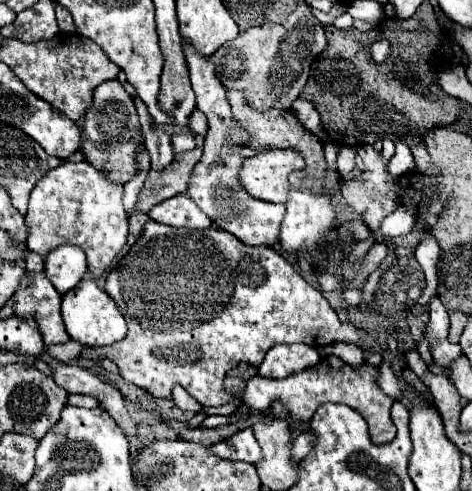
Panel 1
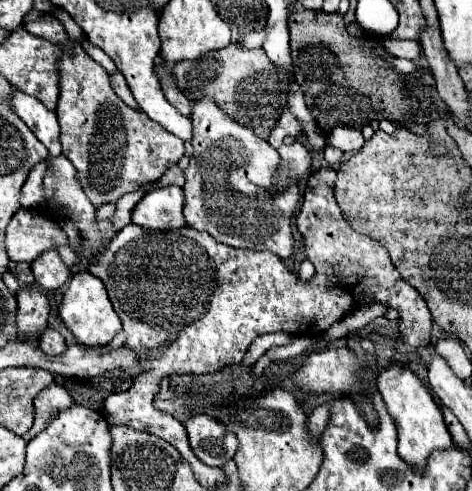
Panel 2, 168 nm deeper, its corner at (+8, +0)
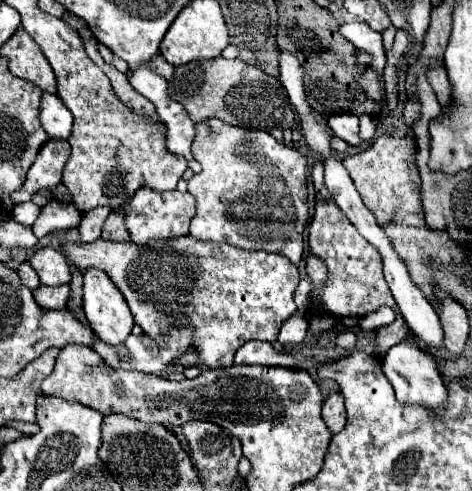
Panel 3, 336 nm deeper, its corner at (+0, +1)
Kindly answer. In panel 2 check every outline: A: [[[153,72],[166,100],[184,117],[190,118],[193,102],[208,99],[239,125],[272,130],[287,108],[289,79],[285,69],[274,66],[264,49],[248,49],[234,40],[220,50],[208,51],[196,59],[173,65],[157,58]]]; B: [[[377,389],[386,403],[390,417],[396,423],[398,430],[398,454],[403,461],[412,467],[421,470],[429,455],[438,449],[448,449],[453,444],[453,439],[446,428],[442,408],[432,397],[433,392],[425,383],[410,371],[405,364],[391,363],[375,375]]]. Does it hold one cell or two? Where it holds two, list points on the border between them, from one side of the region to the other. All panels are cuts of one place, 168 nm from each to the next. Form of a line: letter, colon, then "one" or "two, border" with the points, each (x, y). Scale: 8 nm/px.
A: two, border (171, 65), (170, 71), (175, 84), (191, 103)
B: one

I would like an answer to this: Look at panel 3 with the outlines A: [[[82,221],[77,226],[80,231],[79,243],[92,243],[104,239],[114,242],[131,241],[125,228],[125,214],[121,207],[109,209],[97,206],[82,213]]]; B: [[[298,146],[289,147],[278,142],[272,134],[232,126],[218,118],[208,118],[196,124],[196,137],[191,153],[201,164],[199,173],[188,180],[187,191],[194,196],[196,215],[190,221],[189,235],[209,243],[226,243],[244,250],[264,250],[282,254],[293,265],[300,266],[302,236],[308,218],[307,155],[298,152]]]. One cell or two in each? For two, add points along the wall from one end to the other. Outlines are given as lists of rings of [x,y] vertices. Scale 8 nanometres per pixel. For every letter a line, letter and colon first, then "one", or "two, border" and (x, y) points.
A: two, border (111, 209), (101, 227), (101, 238)
B: one

